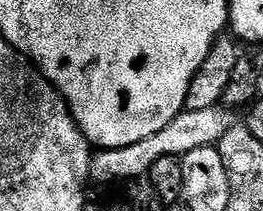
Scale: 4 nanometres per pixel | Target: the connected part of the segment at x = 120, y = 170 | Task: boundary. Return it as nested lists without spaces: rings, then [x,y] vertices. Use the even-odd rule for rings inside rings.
[[[225,105],[212,109],[183,110],[160,133],[152,133],[152,137],[144,137],[144,141],[136,141],[136,145],[127,147],[108,147],[99,150],[90,161],[90,178],[98,183],[122,183],[125,179],[138,181],[149,176],[152,165],[160,161],[160,157],[184,156],[194,149],[204,149],[217,145],[220,137],[228,133],[228,129],[236,126],[235,112]]]

